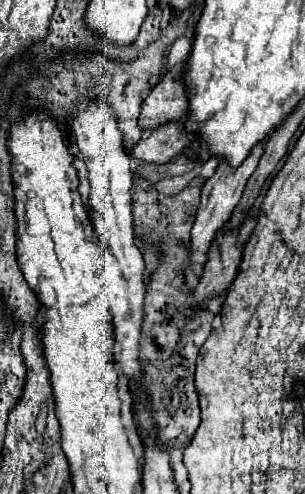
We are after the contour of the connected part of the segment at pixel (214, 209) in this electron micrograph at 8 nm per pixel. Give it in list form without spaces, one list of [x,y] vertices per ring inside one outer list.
[[[259,143],[257,147],[253,147],[251,155],[243,161],[241,167],[233,169],[229,167],[227,163],[219,163],[215,175],[211,179],[207,179],[207,183],[203,185],[203,191],[201,191],[201,203],[199,203],[199,213],[197,213],[197,219],[193,223],[193,229],[191,229],[191,263],[193,265],[203,265],[207,261],[207,253],[209,253],[209,247],[215,239],[215,233],[229,221],[235,205],[239,203],[241,195],[243,195],[243,189],[245,189],[245,183],[247,179],[251,177],[251,173],[255,171],[259,159],[263,155],[263,143]]]

